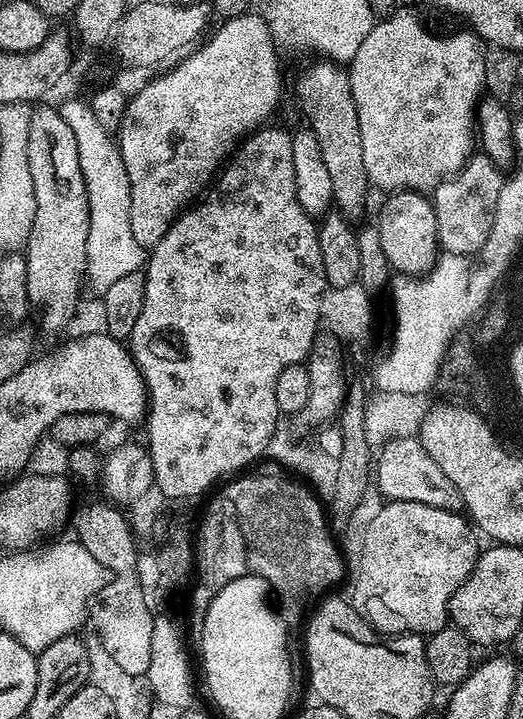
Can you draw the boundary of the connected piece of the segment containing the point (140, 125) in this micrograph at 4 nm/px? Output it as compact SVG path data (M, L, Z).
M249 10L244 15L225 19L212 37L209 35L199 47L176 62L181 64L173 63L164 70L169 72L154 77L127 97L118 127L118 143L130 178L130 230L138 246L145 250L162 242L162 234L213 183L237 145L267 121L264 119L280 100L278 45L268 30L267 19L263 15L255 16L254 12Z

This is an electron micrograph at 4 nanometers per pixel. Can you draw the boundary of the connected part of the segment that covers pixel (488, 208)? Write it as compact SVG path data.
M473 154L453 176L447 176L431 193L434 218L438 222L438 242L444 252L459 256L475 256L490 238L494 214L498 210L498 194L502 190L505 173L490 158Z

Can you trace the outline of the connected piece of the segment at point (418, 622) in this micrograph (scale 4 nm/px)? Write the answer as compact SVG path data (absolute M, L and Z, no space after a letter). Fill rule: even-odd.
M388 500L377 509L370 524L362 528L362 534L364 541L360 540L358 544L361 561L358 572L350 580L350 603L354 611L377 632L389 636L415 634L427 638L442 630L450 620L450 598L458 586L466 582L482 551L482 544L476 541L477 533L473 525L460 512L438 510L438 506L426 506L422 502Z

